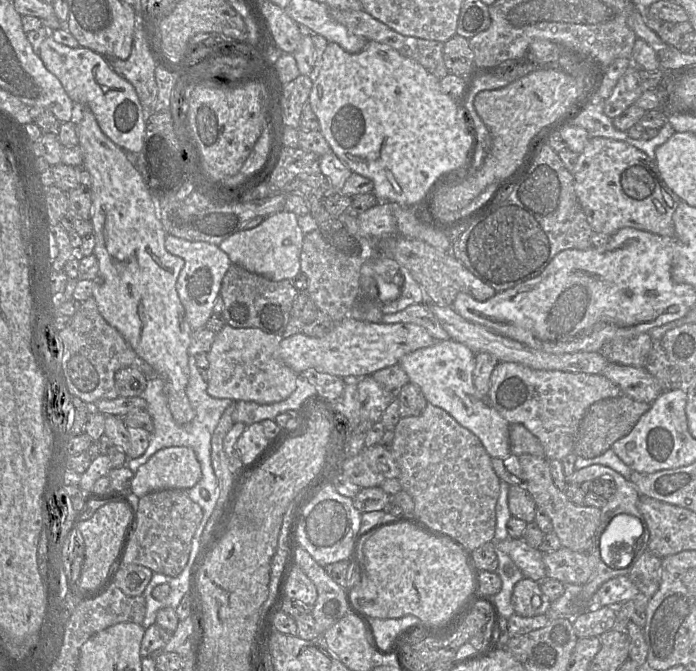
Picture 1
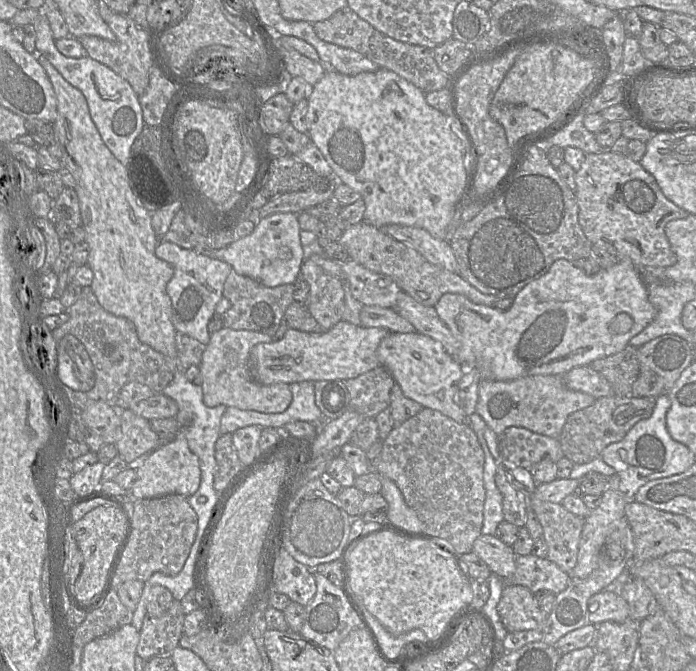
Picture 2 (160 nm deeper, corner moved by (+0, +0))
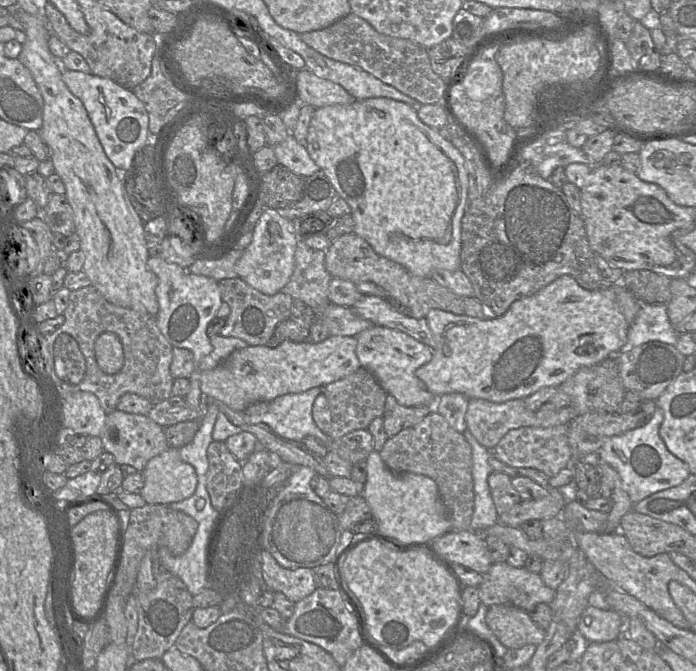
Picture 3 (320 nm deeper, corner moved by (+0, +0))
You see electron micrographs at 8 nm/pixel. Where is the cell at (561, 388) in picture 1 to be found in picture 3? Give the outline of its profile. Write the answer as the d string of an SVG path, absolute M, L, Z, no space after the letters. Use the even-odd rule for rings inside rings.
M469 399L465 415L467 429L475 439L485 448L493 451L498 442L510 430L521 427L547 428L568 423L577 417L577 411L571 405L556 411L531 411L526 408L524 399L513 399L502 403L495 403L484 399Z

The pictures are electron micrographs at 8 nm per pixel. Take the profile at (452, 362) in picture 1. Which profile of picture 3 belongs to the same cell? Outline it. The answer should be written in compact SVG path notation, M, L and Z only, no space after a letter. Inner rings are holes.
M373 326L357 336L356 355L361 367L370 371L387 394L404 407L434 406L437 397L416 377L418 368L433 357L433 349L411 336L390 328Z

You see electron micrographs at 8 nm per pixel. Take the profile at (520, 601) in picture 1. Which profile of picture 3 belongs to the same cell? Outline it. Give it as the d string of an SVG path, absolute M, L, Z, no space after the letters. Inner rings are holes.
M512 605L490 606L486 624L508 649L519 649L527 644L538 646L546 636L546 631L533 622L527 611Z

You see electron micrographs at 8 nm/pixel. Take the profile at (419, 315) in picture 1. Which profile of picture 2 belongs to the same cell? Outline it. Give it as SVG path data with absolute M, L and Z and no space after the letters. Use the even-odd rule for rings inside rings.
M363 305L360 312L361 326L383 328L391 333L413 333L414 326L393 308Z

